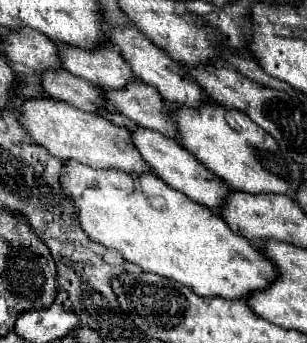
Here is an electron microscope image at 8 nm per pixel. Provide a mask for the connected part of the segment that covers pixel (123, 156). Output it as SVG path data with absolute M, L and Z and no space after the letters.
M38 98L38 100L26 100L22 110L18 110L20 124L28 130L32 140L40 146L44 146L52 156L60 160L76 160L94 168L114 168L122 170L126 174L146 174L152 172L150 166L138 156L138 150L132 142L132 134L126 128L114 126L102 116L82 112L66 102L50 100L50 98Z

